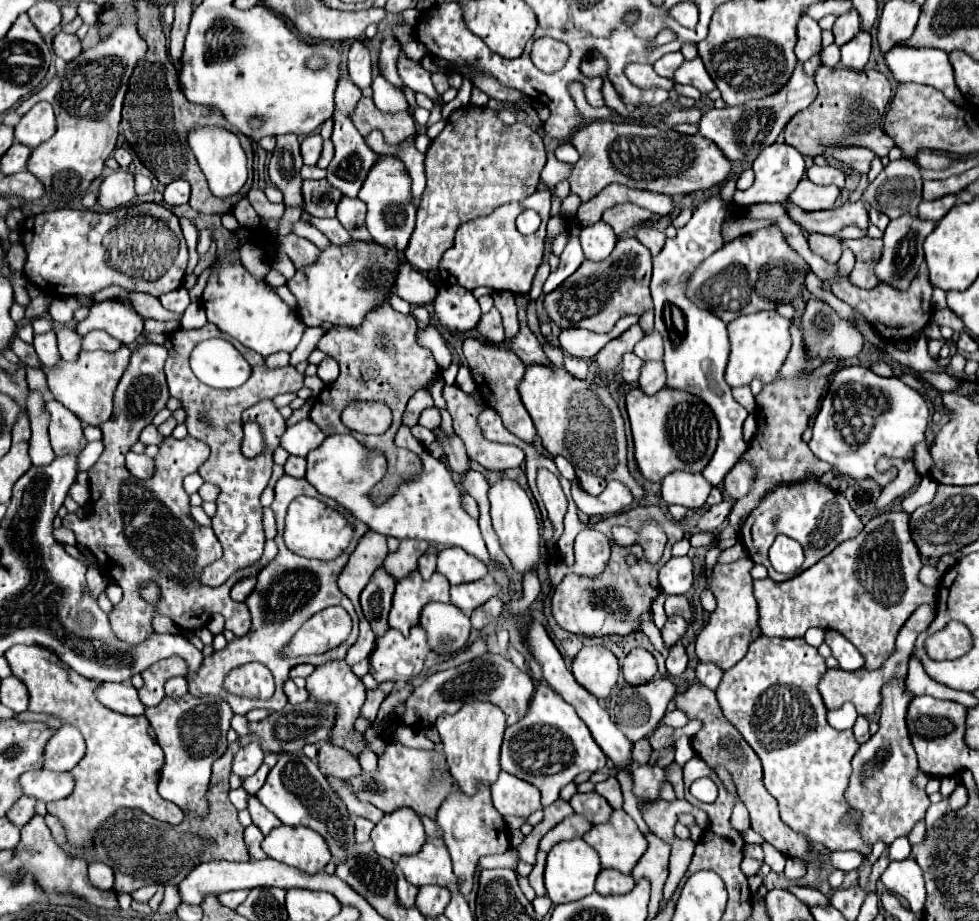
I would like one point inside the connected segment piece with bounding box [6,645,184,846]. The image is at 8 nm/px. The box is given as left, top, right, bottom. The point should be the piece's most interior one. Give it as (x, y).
(121, 769)

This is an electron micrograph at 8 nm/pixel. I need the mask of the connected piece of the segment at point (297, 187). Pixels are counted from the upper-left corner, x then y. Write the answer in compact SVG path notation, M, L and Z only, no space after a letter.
M292 134L276 136L276 148L268 164L270 182L282 190L286 206L298 206L304 210L300 168L302 168L300 140Z

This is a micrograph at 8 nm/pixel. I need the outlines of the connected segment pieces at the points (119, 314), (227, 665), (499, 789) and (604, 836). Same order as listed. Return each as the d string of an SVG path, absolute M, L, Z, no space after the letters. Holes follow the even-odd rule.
M104 300L90 308L88 318L78 322L76 332L84 336L92 330L104 330L118 342L132 344L142 334L142 324L144 320L120 302Z
M282 476L278 482L276 482L276 488L274 488L276 496L274 496L274 502L272 502L272 512L276 516L276 528L278 528L278 534L276 534L276 544L278 544L278 556L266 564L260 574L258 574L258 584L256 588L252 590L252 594L246 598L246 606L250 608L250 614L252 614L252 628L246 636L242 638L234 638L232 642L226 644L224 650L220 652L212 652L210 656L204 658L200 670L194 674L194 676L186 676L188 680L188 688L190 688L190 694L194 696L206 696L206 694L214 694L214 696L222 696L230 706L232 710L239 715L246 715L248 710L252 708L268 708L272 712L278 712L280 708L286 706L286 694L284 694L284 682L290 674L290 670L296 666L296 664L312 664L314 667L318 667L328 660L340 660L346 656L346 650L356 642L358 638L358 616L354 612L354 606L352 602L340 592L336 580L338 580L338 574L342 572L342 568L346 566L348 562L348 556L352 554L352 550L356 548L358 544L358 536L362 538L370 528L366 524L362 524L358 518L354 518L352 514L348 514L348 520L354 524L356 528L356 536L352 540L352 544L348 546L348 550L338 556L336 560L308 560L308 558L302 558L302 556L296 556L294 552L290 552L284 544L284 538L282 538L282 532L284 532L284 516L286 516L286 508L288 504L298 498L298 496L318 496L316 488L310 486L304 478L292 478L292 476ZM328 606L344 606L348 610L348 614L352 616L352 632L346 640L346 650L328 650L326 654L322 656L300 656L300 658L282 658L278 652L280 648L284 648L284 644L288 644L288 640L292 638L292 634L296 634L296 630L312 616L316 614L318 610L322 608L328 608ZM248 662L262 662L264 666L270 668L270 672L274 674L274 680L276 680L276 692L270 700L262 702L262 700L252 700L252 698L240 698L236 694L230 694L226 692L224 688L224 678L226 674L232 670L232 668L238 668L242 664L248 664Z
M500 772L496 786L492 786L492 804L502 816L514 814L522 818L542 808L540 792L536 792L532 784L516 780L516 776L508 776L506 772Z
M614 810L612 820L604 824L594 824L584 840L598 852L602 868L614 868L622 874L630 874L648 848L644 834L624 810Z

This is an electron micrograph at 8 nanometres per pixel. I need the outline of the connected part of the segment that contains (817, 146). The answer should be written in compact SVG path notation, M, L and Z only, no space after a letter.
M820 66L814 74L814 82L818 86L816 100L806 110L798 112L784 128L784 142L788 146L810 158L826 154L832 148L848 146L864 146L874 150L878 156L886 156L890 152L894 142L882 130L882 122L892 98L892 88L884 74L876 70L856 72L842 66Z

